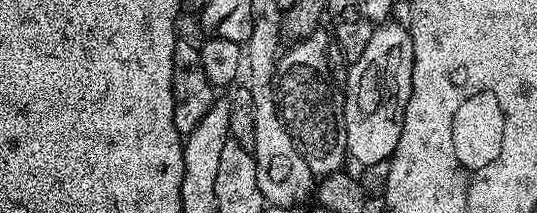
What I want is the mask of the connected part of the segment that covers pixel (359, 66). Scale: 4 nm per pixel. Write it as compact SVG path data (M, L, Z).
M381 23L374 28L367 47L363 47L363 55L348 66L349 78L345 81L345 89L343 85L349 157L357 160L361 167L383 163L392 157L403 131L403 119L413 86L413 40L404 24L389 24Z

